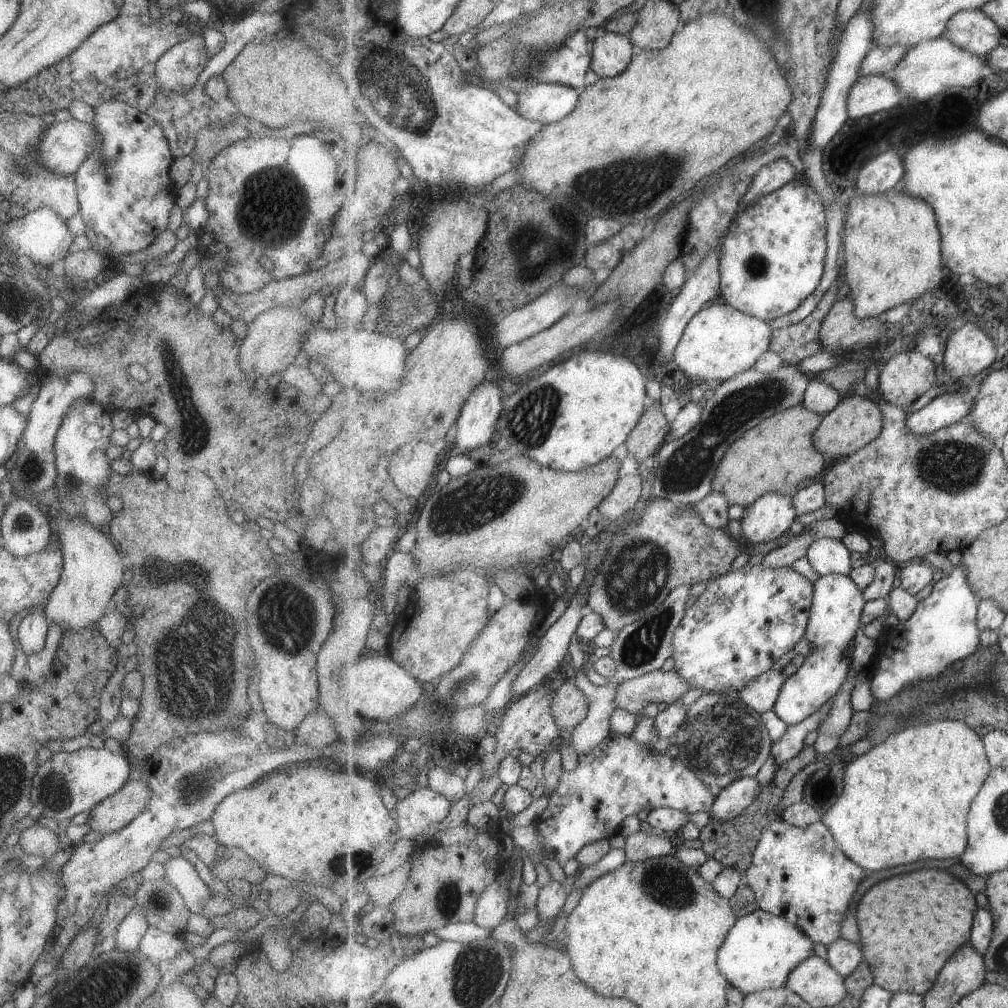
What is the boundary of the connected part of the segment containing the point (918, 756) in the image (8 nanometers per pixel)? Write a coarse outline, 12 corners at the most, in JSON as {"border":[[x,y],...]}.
{"border":[[954,719],[846,767],[822,821],[868,872],[962,858],[992,773]]}

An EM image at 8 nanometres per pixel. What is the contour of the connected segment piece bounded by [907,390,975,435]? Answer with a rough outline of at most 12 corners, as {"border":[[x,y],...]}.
{"border":[[963,393],[939,394],[908,418],[914,435],[959,423],[971,412]]}

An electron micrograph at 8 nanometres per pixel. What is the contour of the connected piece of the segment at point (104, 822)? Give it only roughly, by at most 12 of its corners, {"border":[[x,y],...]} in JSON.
{"border":[[127,779],[87,813],[90,830],[121,830],[145,808],[145,781]]}

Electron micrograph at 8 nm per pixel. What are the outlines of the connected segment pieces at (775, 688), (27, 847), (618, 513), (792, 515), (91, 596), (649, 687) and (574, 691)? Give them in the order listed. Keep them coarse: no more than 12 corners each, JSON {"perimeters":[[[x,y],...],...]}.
{"perimeters":[[[765,671],[739,691],[759,714],[770,711],[788,679]],[[36,824],[19,833],[25,855],[46,861],[65,850],[57,834]],[[641,472],[622,476],[598,506],[611,521],[631,513],[641,498]],[[767,493],[743,509],[741,539],[777,541],[797,518],[792,499]],[[50,516],[62,569],[41,612],[81,631],[112,609],[122,553],[99,529]],[[675,668],[619,684],[616,706],[635,715],[693,689]],[[572,680],[555,690],[552,715],[562,730],[587,718],[590,704]]]}

